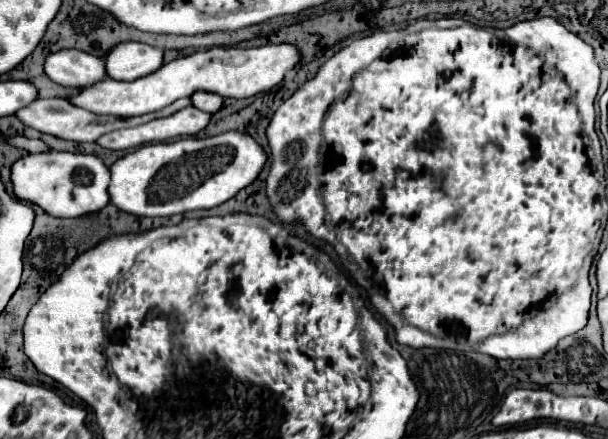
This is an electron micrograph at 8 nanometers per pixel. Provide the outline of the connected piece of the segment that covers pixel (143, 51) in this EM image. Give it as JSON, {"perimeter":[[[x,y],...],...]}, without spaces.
{"perimeter":[[[141,42],[117,44],[105,58],[109,78],[113,80],[137,80],[157,72],[163,66],[163,52]]]}

